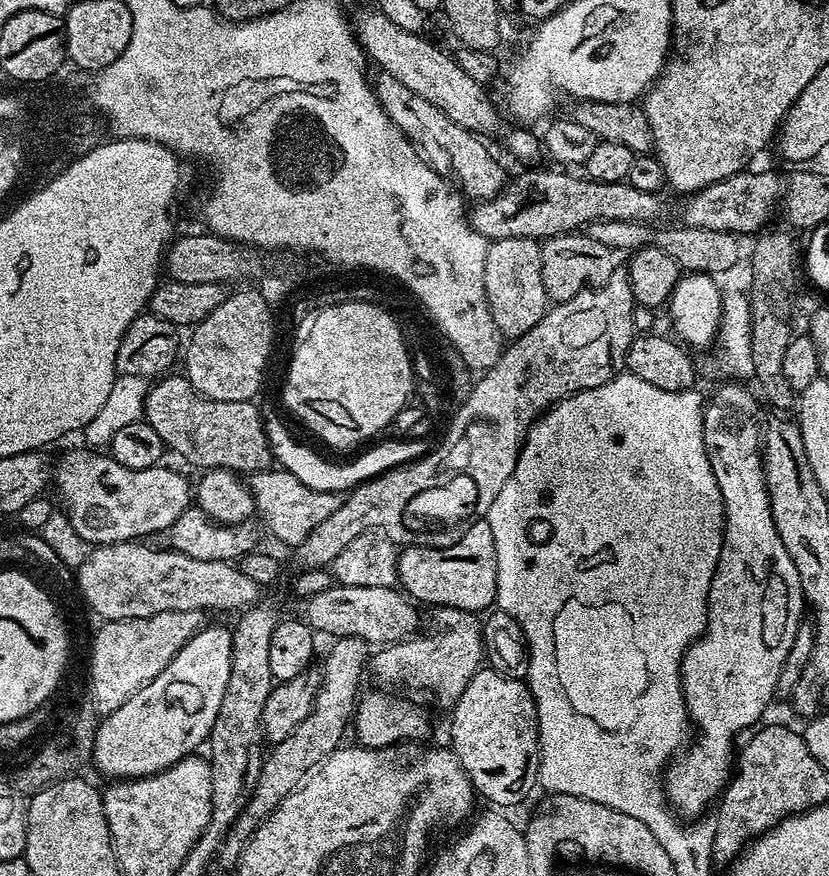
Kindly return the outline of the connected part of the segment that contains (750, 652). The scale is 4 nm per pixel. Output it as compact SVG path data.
M724 382L719 386L721 388L704 405L704 449L724 499L724 541L708 591L708 622L704 633L680 659L680 689L697 736L696 741L694 736L669 763L663 775L664 794L669 805L681 817L691 818L699 817L703 813L700 811L723 793L734 764L732 736L738 735L743 728L751 729L761 723L760 715L774 700L782 666L792 652L796 632L806 612L798 570L794 570L790 554L786 554L786 546L782 546L782 538L778 538L774 514L770 510L770 494L764 477L762 424L756 421L756 400L744 389L747 387L743 383Z

